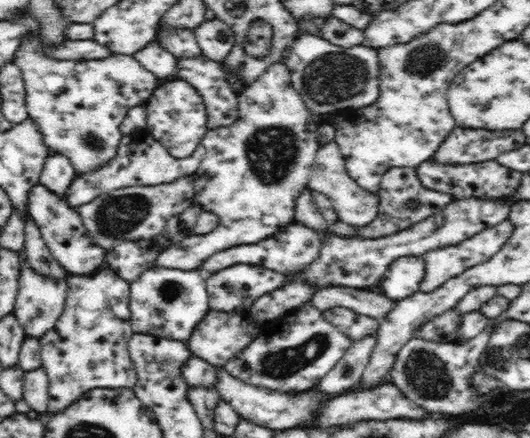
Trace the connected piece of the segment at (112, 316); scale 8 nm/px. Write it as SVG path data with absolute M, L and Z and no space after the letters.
M103 266L90 276L68 275L64 312L56 324L41 337L41 364L49 378L49 401L47 410L53 413L64 412L88 390L94 388L134 388L137 372L129 355L128 342L135 333L131 327L129 310L130 284L122 280L112 269Z

